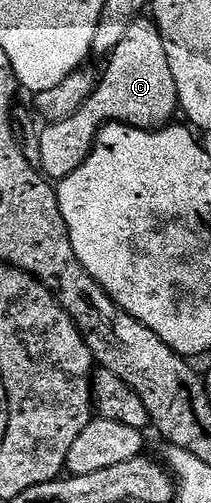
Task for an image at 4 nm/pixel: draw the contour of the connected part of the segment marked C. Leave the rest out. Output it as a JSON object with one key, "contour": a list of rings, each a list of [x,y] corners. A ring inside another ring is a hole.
{"contour":[[[154,19],[133,21],[125,30],[125,39],[115,47],[106,64],[107,69],[101,72],[95,92],[84,102],[83,108],[77,110],[73,118],[47,124],[40,131],[41,162],[38,167],[48,181],[69,178],[69,174],[89,158],[91,147],[106,124],[128,124],[153,132],[167,127],[180,111],[177,82],[173,82],[173,70],[169,70],[169,58],[165,58],[165,42],[161,42]]]}

